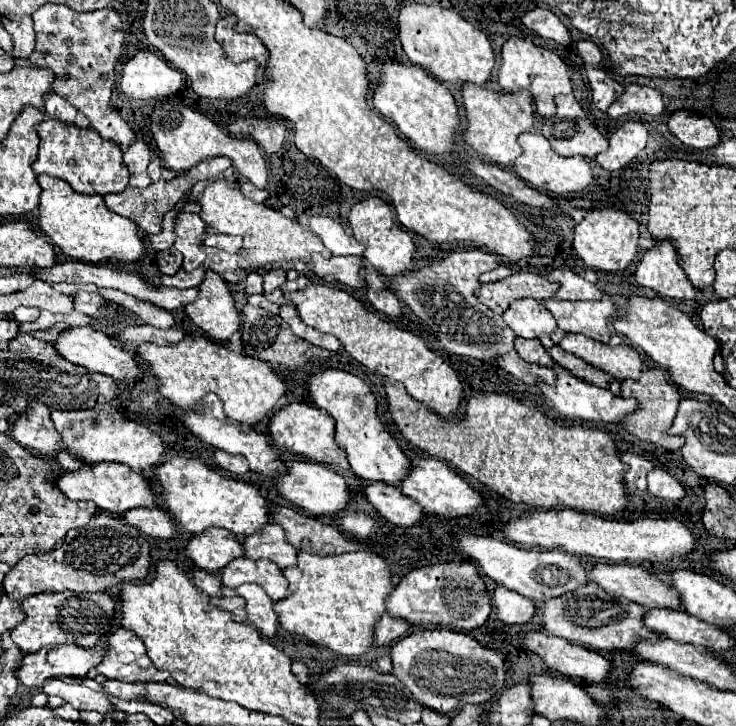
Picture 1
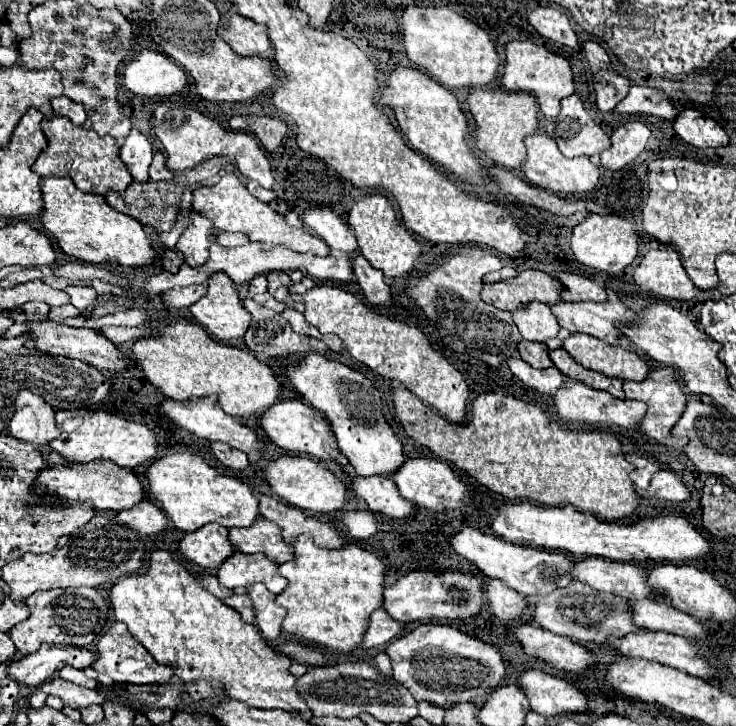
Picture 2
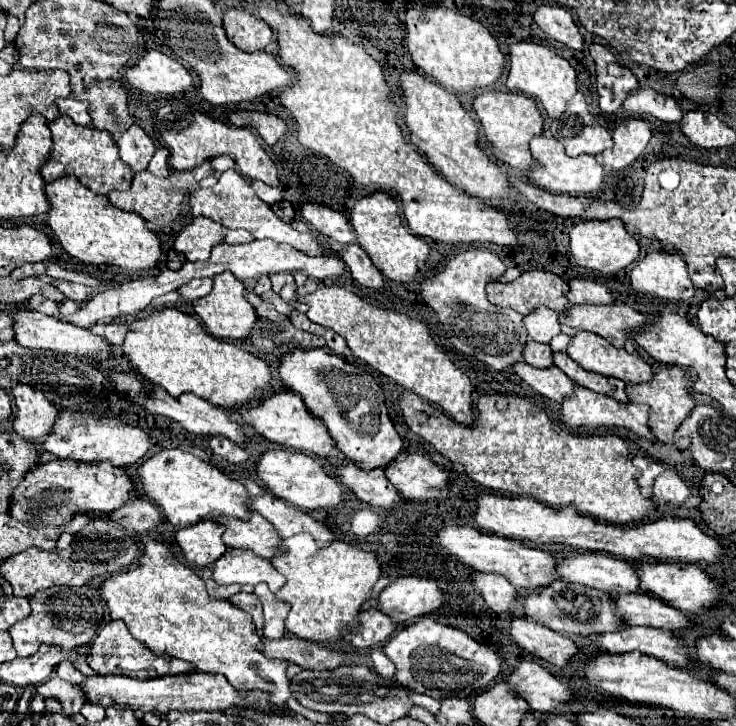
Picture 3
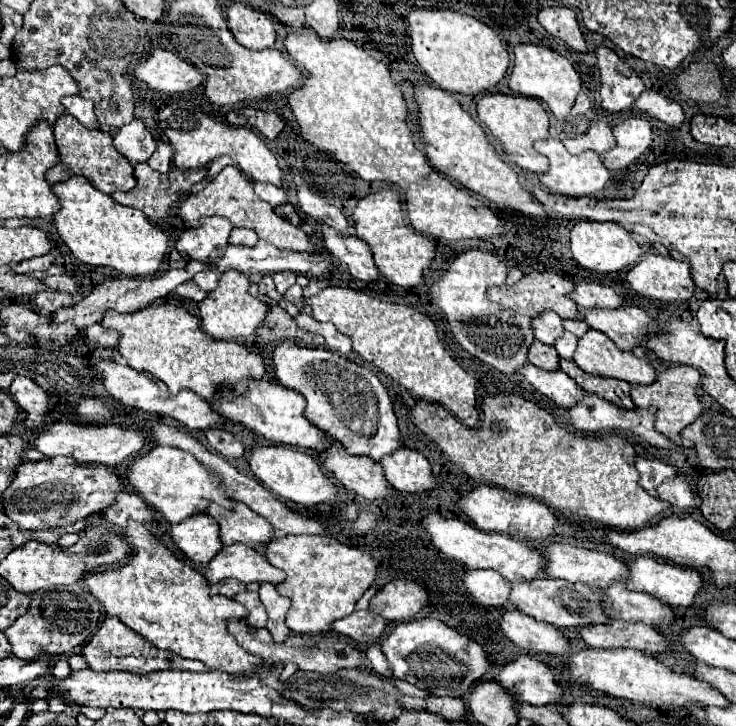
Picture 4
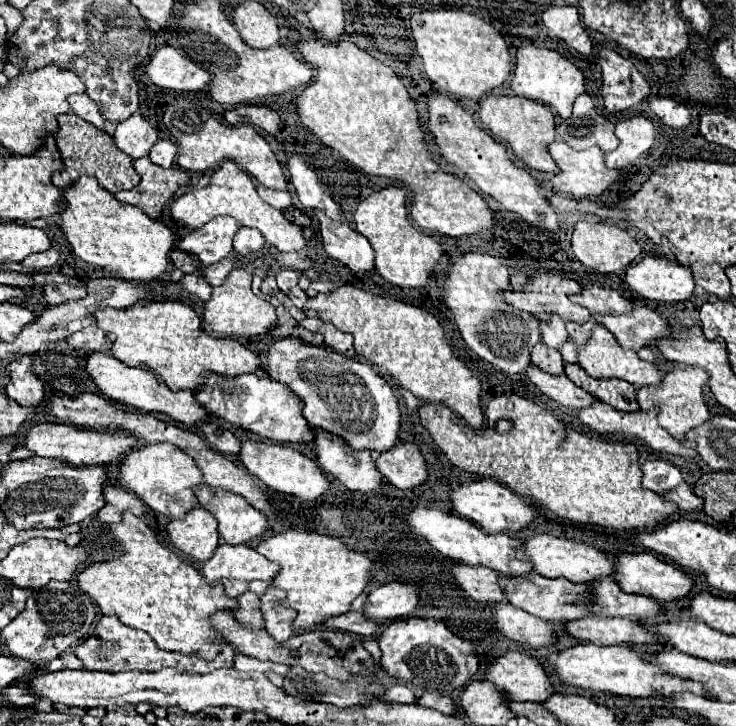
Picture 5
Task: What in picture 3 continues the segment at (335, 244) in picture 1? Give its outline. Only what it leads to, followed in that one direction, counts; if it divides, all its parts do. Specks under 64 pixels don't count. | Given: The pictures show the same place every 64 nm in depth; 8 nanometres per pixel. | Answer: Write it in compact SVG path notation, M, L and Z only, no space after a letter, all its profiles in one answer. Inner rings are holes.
M306 202L300 210L302 210L302 218L312 228L326 234L336 244L350 244L356 240L356 232L352 230L344 212L332 210L332 208L320 206L320 204L312 204L312 202Z

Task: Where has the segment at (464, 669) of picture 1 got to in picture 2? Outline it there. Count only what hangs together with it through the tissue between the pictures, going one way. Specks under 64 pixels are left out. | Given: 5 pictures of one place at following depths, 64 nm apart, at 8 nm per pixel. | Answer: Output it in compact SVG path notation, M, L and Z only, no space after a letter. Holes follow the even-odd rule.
M420 624L392 640L386 654L392 660L394 680L406 686L416 702L428 700L442 708L456 702L480 704L492 688L500 686L506 670L502 656L490 644L446 624Z

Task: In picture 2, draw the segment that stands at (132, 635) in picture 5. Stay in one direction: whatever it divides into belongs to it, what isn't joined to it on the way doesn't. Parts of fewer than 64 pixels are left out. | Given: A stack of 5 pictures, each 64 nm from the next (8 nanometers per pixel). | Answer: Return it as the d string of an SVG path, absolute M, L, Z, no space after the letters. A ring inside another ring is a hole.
M122 622L112 624L112 628L100 636L96 644L96 654L98 658L92 662L92 668L100 674L110 676L114 682L130 682L130 684L158 684L158 682L168 682L174 676L174 668L166 664L158 664L150 652L134 640L134 636L124 628Z

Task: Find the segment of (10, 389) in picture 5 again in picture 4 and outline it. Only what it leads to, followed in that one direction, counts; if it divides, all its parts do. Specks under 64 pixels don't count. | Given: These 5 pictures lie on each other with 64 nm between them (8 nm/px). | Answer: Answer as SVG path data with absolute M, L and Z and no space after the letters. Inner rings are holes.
M26 376L14 378L10 394L24 412L24 426L30 430L40 428L48 416L48 394Z

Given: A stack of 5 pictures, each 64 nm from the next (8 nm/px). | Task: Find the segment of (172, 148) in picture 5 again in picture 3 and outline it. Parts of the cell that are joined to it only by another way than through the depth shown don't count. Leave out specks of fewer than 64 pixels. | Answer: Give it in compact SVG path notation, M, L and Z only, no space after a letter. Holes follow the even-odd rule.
M160 146L160 148L156 150L156 154L152 156L152 160L150 160L150 164L148 164L148 170L150 170L152 174L156 174L156 176L168 176L168 174L170 174L168 156L170 156L170 150L164 148L164 146Z

